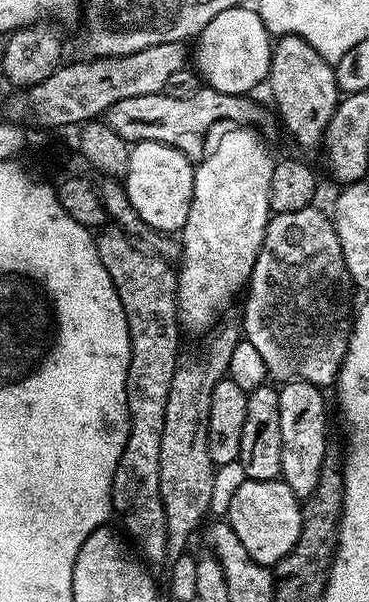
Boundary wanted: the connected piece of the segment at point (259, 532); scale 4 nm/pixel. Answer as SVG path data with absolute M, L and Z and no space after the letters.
M280 478L277 480L246 480L232 498L228 522L236 530L236 538L244 550L252 554L256 562L273 566L280 563L296 546L302 525L302 504L292 494L290 487Z

